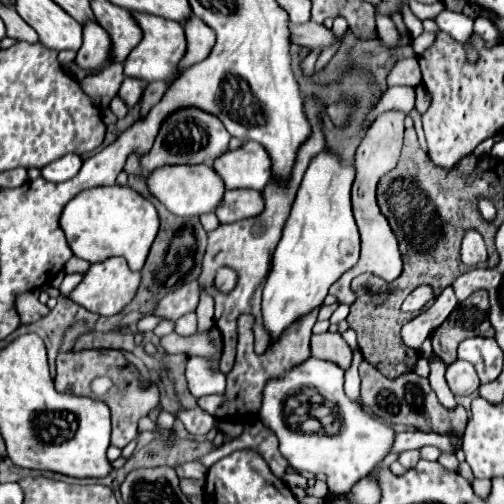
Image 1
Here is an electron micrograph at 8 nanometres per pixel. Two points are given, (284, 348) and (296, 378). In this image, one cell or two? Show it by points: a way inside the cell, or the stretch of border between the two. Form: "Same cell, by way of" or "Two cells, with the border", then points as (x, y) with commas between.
Two cells, with the border (258, 418), (264, 388), (268, 381), (281, 380), (292, 368), (301, 366), (312, 357)

